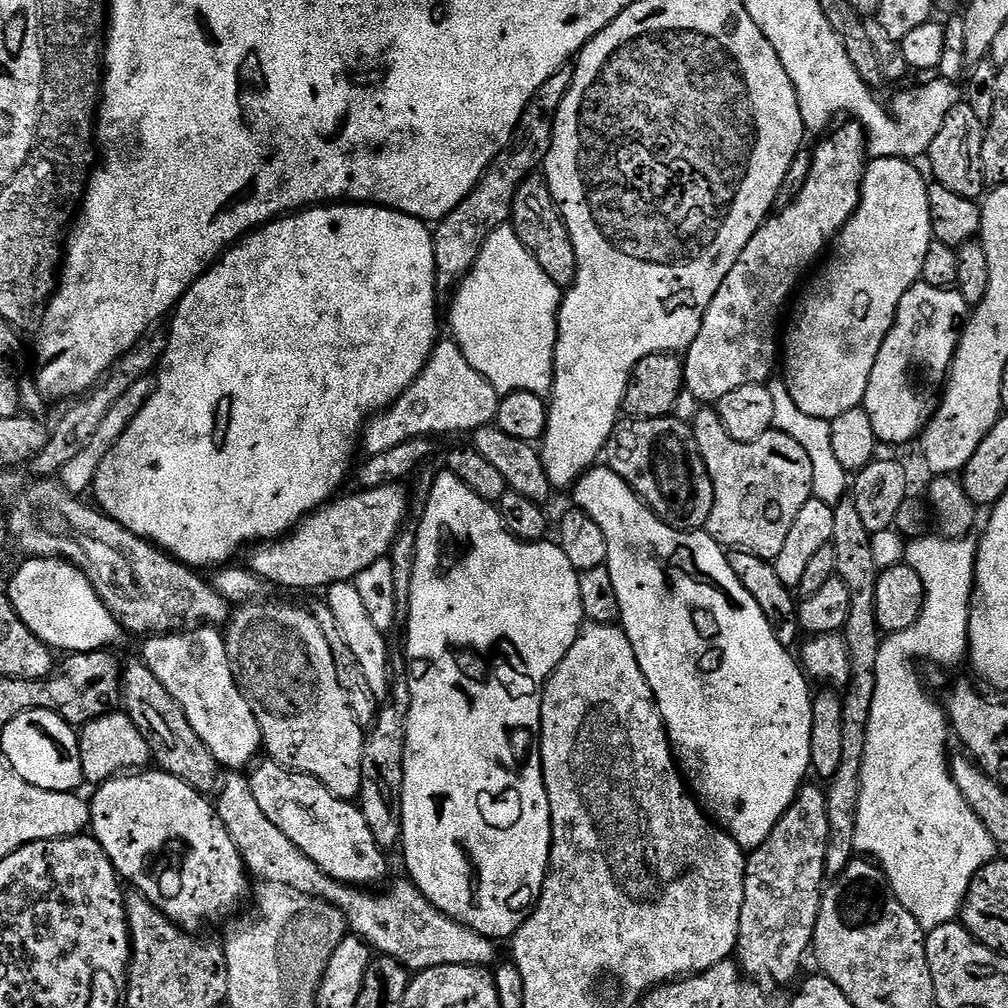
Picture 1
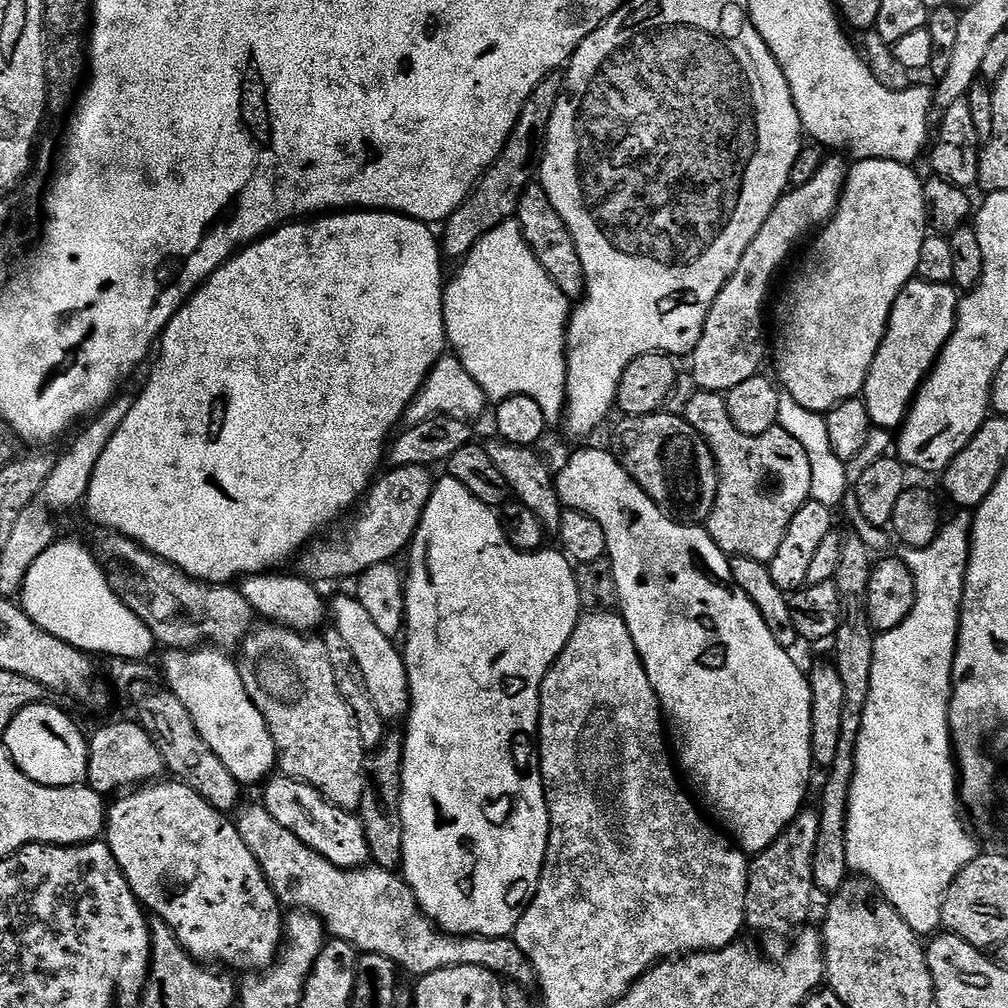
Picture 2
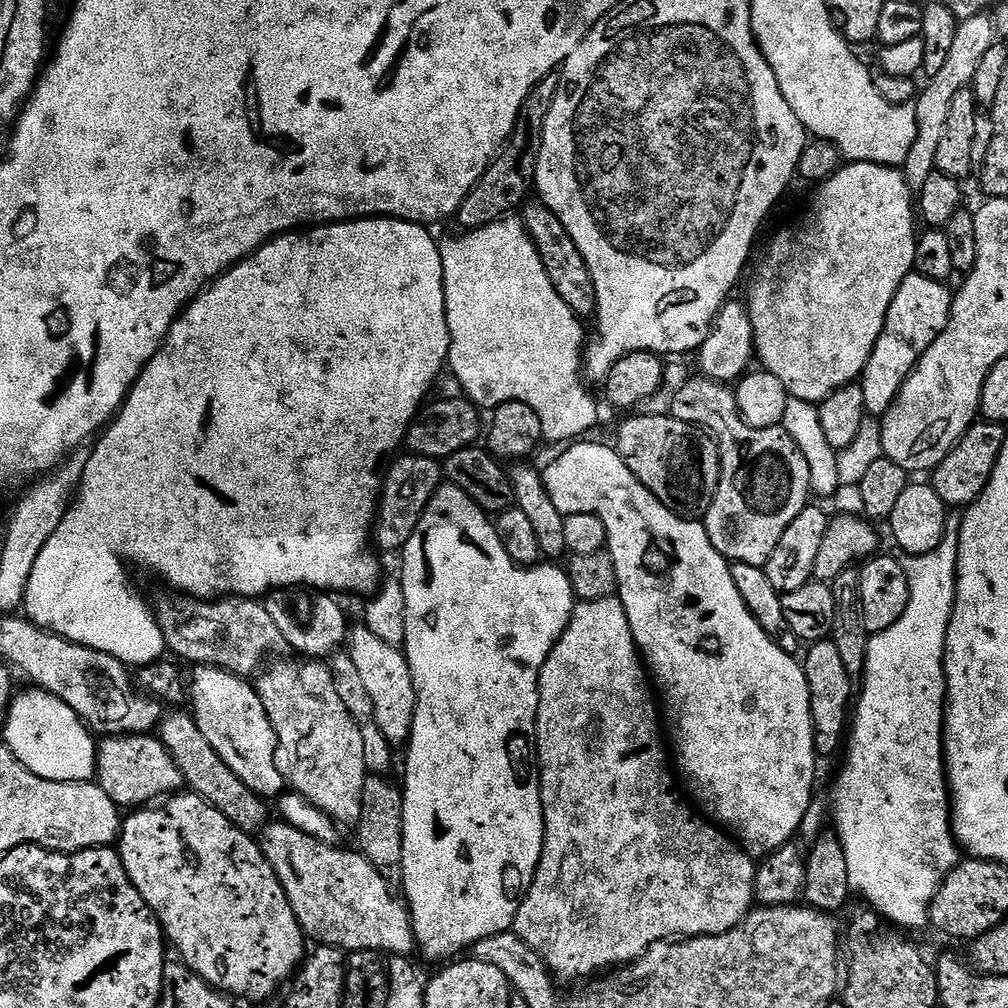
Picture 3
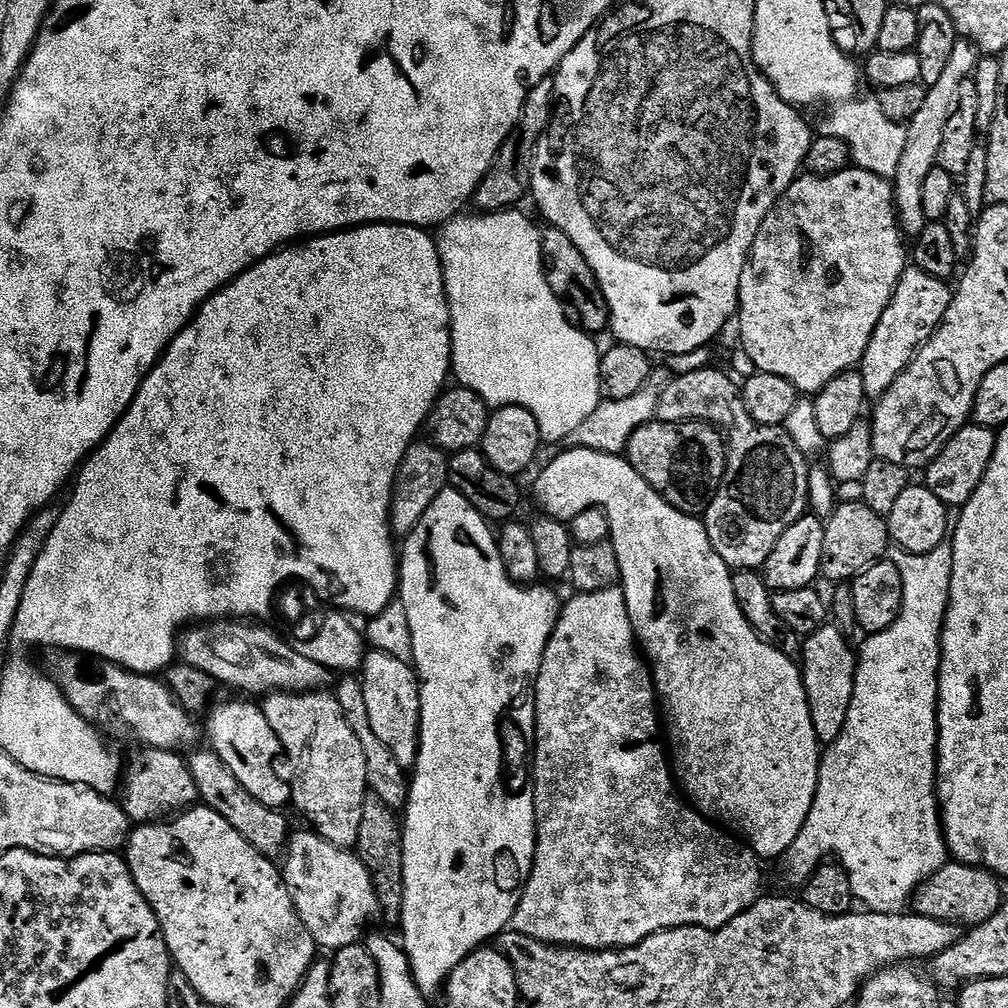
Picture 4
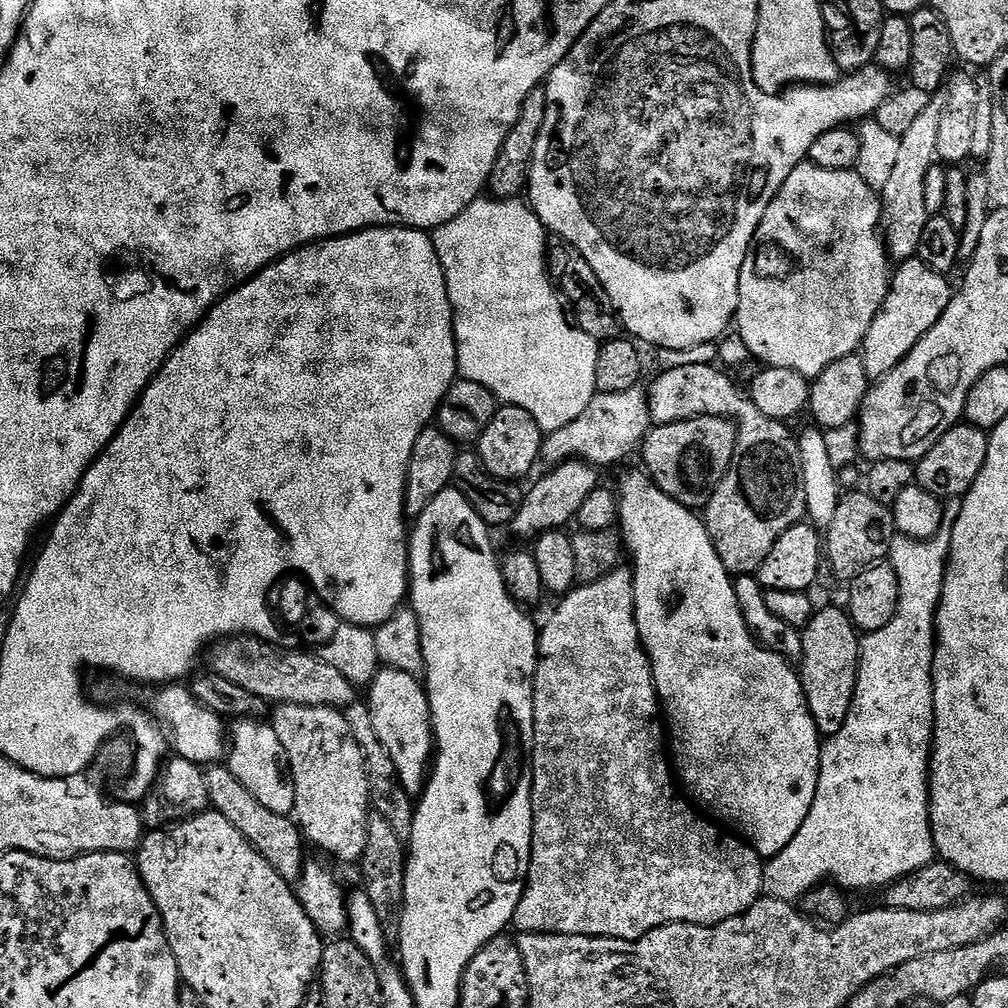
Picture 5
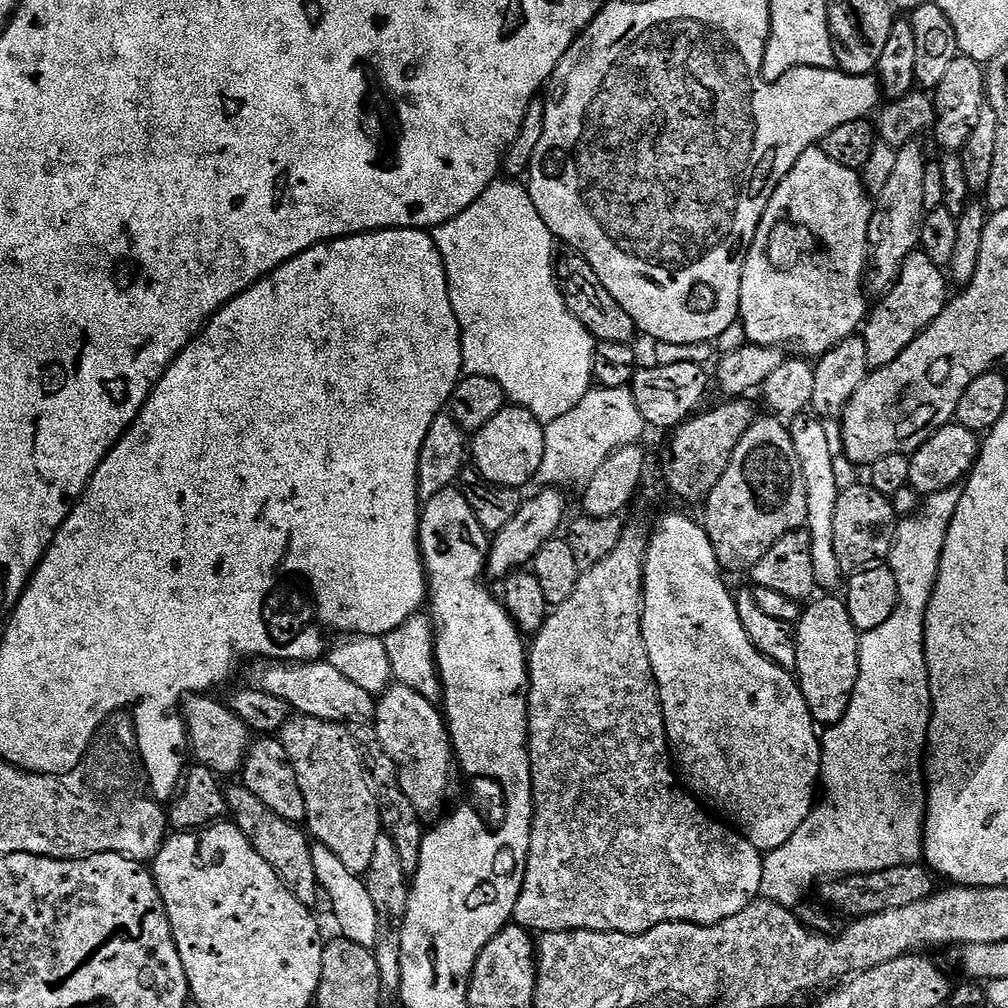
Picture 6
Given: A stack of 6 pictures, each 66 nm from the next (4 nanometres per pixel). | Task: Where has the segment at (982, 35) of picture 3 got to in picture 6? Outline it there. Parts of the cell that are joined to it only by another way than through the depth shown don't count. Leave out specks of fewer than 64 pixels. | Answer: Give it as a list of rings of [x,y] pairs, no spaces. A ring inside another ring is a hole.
[[[919,143],[907,144],[897,151],[894,171],[891,172],[889,181],[881,192],[875,193],[874,196],[868,235],[870,271],[866,284],[871,291],[873,288],[876,294],[887,292],[895,284],[906,258],[920,247],[922,222],[926,215],[922,202],[922,178],[929,163],[920,147]]]

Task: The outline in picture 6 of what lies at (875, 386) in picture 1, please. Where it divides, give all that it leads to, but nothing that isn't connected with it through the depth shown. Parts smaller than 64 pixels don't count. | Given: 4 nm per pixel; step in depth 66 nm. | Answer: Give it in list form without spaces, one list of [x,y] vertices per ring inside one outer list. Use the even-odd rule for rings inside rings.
[[[922,251],[911,252],[900,271],[895,284],[879,297],[880,305],[869,311],[863,325],[862,335],[866,342],[866,358],[869,369],[890,366],[902,350],[906,350],[942,314],[950,299],[950,280],[945,269],[934,266]]]

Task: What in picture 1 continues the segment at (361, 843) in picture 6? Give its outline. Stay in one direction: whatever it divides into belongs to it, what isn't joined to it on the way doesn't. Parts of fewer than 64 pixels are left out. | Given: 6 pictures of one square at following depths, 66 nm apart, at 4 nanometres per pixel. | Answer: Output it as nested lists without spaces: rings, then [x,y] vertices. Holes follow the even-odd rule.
[[[268,599],[239,605],[231,613],[223,633],[230,670],[246,702],[250,702],[254,718],[258,718],[264,739],[263,751],[267,759],[286,769],[318,778],[318,782],[338,799],[355,801],[362,786],[362,750],[366,732],[354,718],[354,710],[350,710],[350,702],[346,702],[346,694],[342,694],[342,686],[338,686],[338,670],[334,670],[334,654],[330,654],[326,634],[322,634],[322,626],[314,622],[307,607]]]

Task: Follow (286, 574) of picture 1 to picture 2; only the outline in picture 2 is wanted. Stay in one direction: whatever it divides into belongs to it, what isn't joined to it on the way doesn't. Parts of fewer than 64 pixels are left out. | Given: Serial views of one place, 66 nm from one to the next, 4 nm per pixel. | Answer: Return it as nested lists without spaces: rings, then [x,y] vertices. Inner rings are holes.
[[[389,467],[387,471],[373,483],[363,497],[364,513],[337,540],[327,544],[324,538],[320,538],[307,545],[302,556],[304,559],[302,572],[307,579],[313,582],[348,579],[351,581],[366,570],[370,570],[370,566],[395,561],[397,559],[395,556],[400,551],[403,553],[411,545],[413,534],[420,525],[421,516],[436,480],[431,476],[429,467]]]

